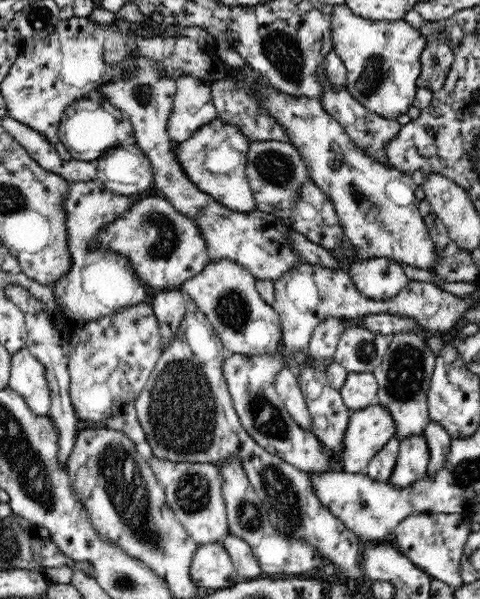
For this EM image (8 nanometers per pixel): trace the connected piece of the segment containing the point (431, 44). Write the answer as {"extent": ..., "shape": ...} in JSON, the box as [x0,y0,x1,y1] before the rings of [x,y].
{"extent":[415,21,454,93],"shape":[[[425,21],[417,31],[425,37],[425,46],[419,54],[421,72],[417,76],[415,87],[434,93],[443,88],[453,64],[454,54],[449,41],[447,42],[444,25],[438,21]]]}

